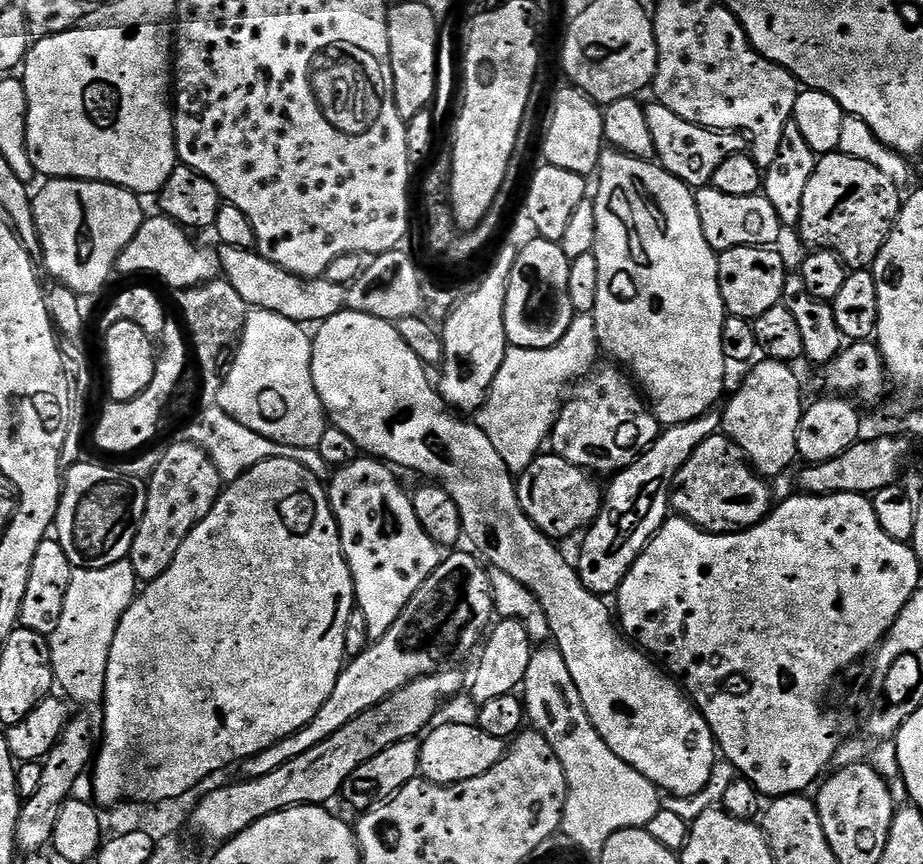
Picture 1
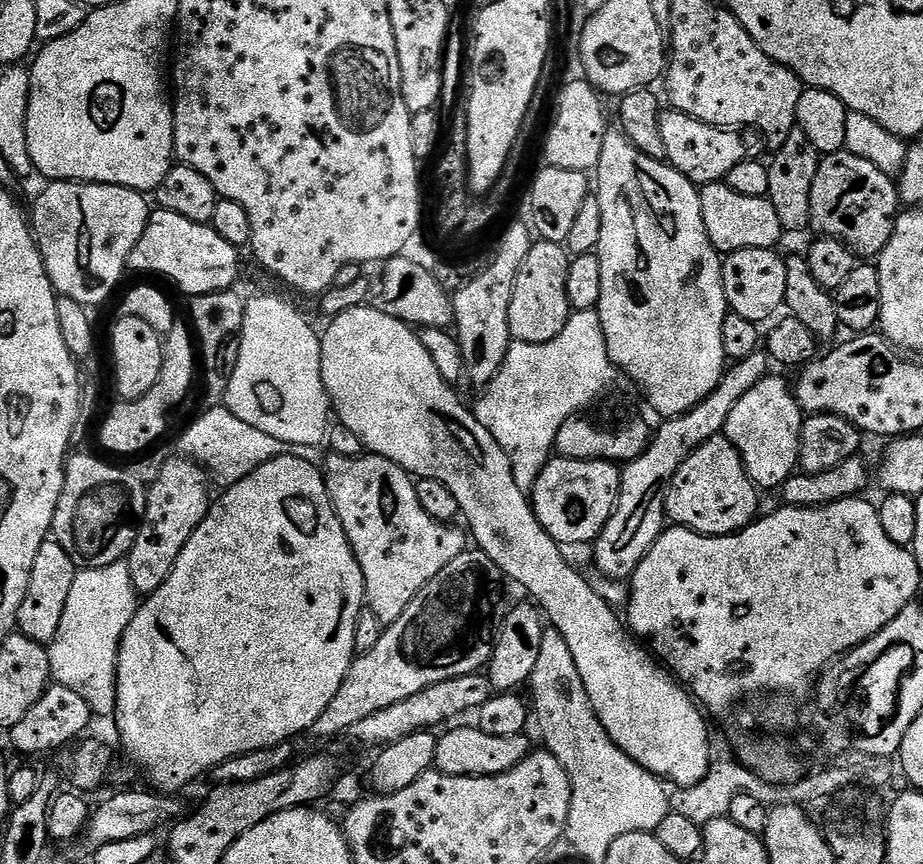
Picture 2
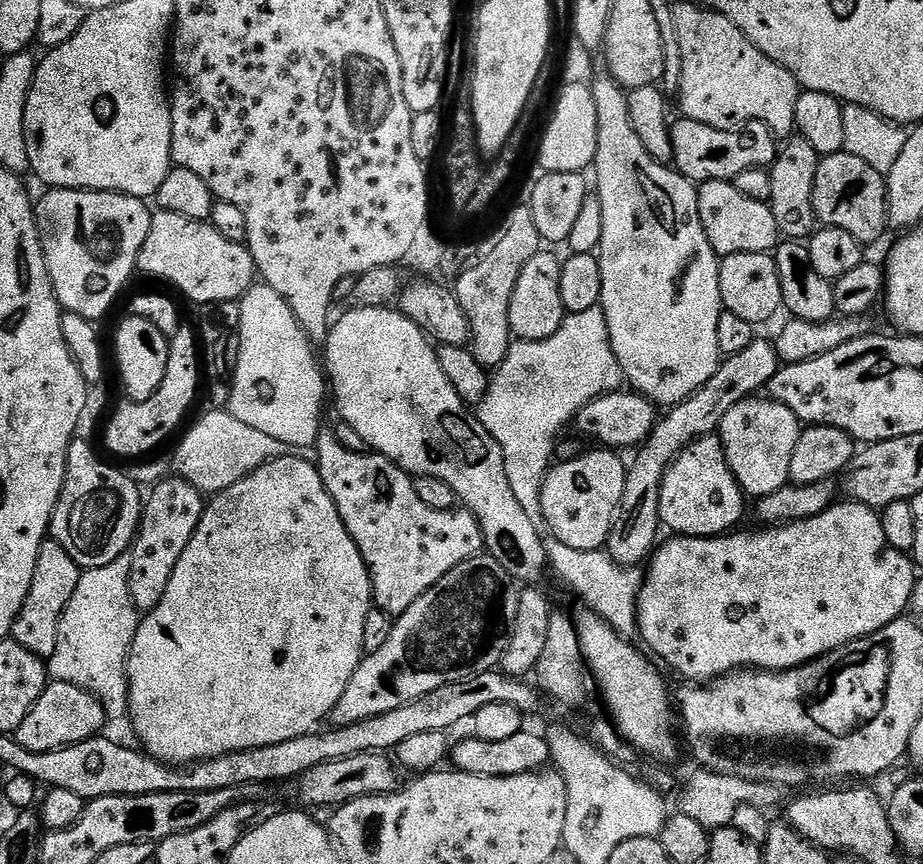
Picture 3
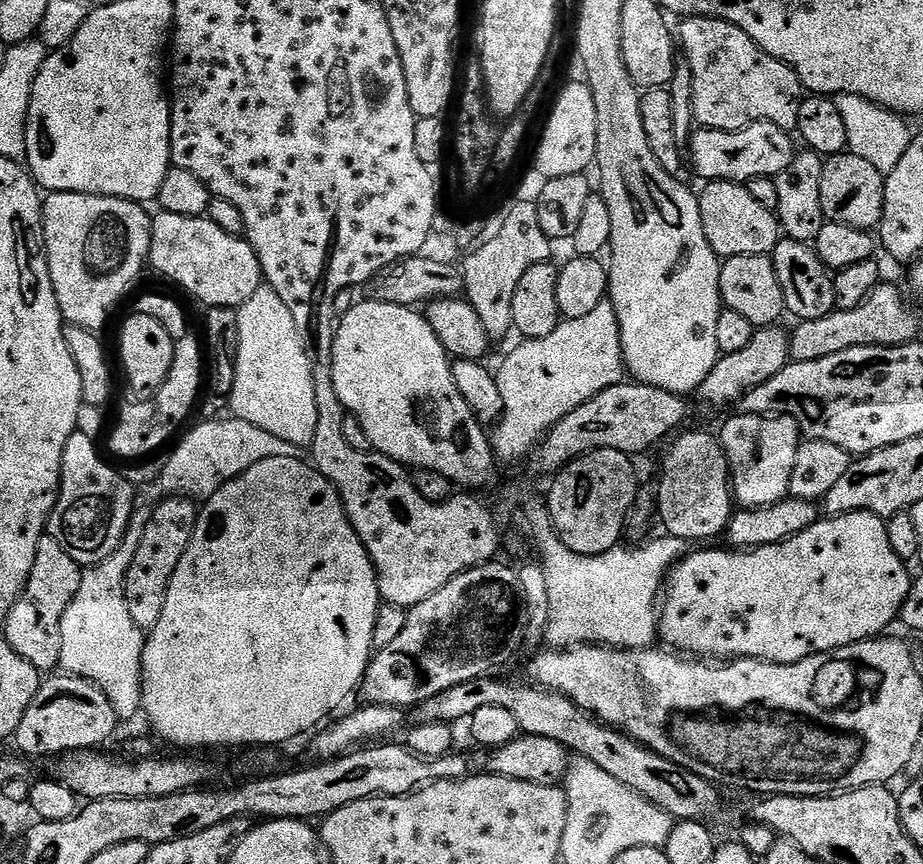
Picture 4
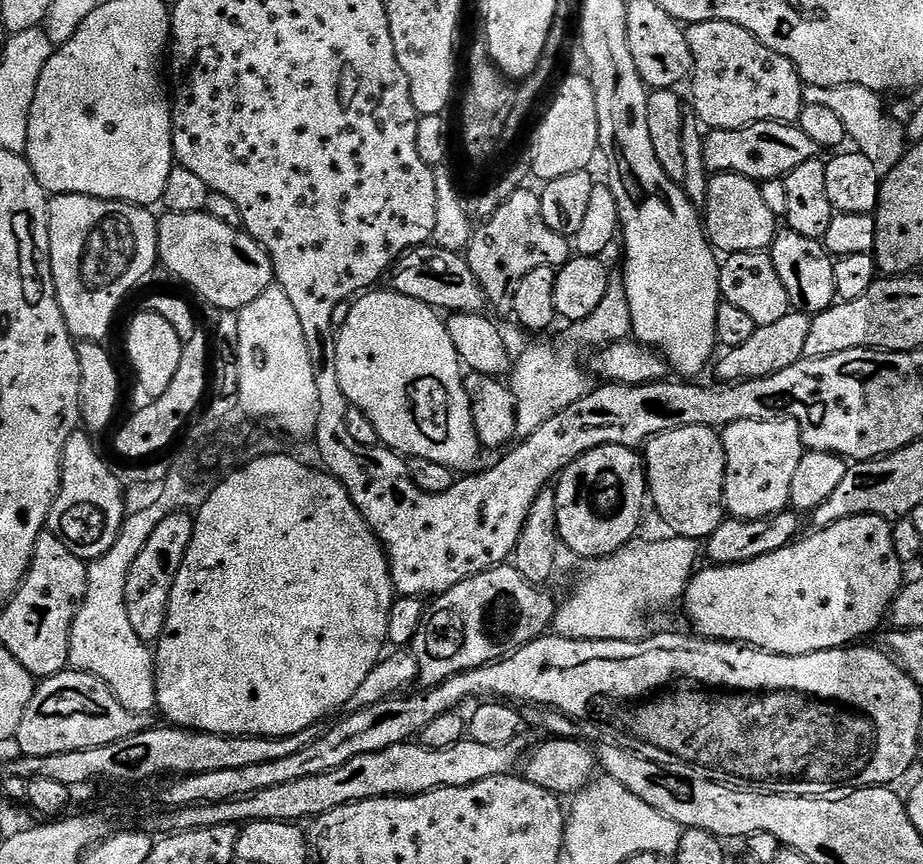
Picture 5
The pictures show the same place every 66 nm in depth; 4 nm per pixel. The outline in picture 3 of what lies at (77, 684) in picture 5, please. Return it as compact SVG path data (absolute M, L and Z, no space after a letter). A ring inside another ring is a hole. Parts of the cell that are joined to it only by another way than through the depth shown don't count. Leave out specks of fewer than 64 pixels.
M61 680L49 683L48 689L34 702L30 714L26 714L26 722L18 726L15 732L16 741L31 752L49 752L90 740L105 731L106 717L96 696L91 696L73 684Z

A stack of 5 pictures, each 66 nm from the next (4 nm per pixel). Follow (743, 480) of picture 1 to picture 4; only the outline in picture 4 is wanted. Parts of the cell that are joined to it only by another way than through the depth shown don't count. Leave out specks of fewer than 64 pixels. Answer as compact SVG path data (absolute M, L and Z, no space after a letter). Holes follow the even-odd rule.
M683 432L667 445L668 457L660 472L658 520L664 523L663 531L667 535L689 542L708 542L711 536L719 532L721 535L727 529L728 519L734 511L728 460L719 439L713 433L711 436L708 432Z

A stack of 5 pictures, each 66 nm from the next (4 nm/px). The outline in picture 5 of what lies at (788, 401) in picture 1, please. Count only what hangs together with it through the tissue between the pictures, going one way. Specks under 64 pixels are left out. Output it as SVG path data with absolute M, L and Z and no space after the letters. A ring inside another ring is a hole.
M787 418L734 422L722 429L722 439L726 450L724 506L727 515L738 520L761 520L785 511L790 504L794 469L806 451L798 422Z

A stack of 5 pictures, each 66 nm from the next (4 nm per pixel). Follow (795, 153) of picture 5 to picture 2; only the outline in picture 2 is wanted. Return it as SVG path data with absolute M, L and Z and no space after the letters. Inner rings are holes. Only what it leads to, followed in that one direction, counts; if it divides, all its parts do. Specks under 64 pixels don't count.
M664 110L660 114L662 142L666 146L666 160L677 168L691 184L719 184L727 181L730 170L738 162L761 159L766 145L755 128L719 128L706 122L698 122L675 110Z

